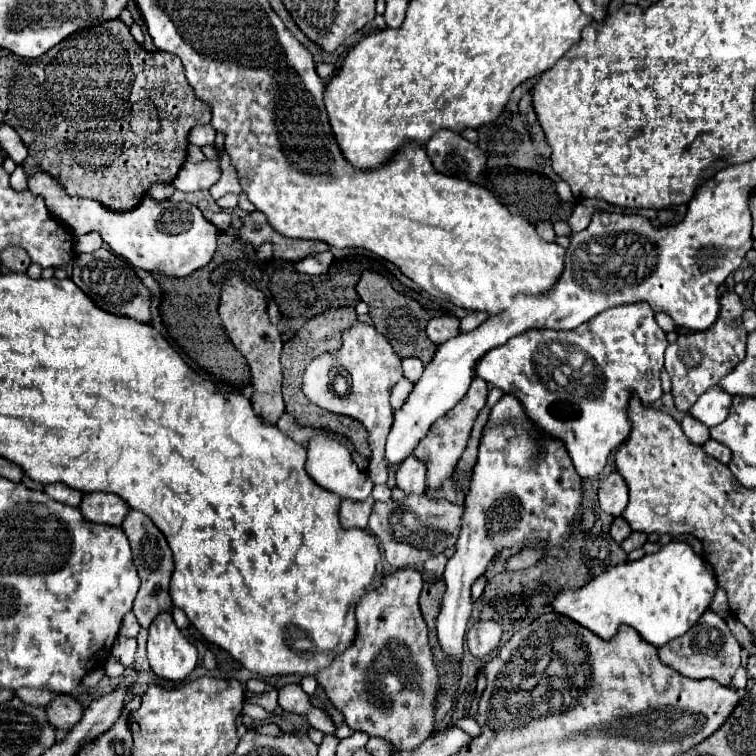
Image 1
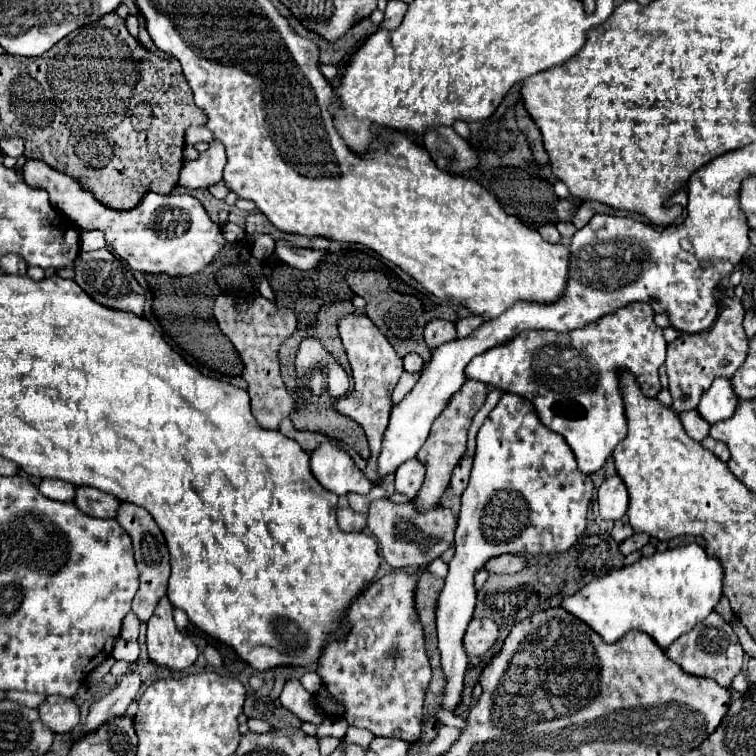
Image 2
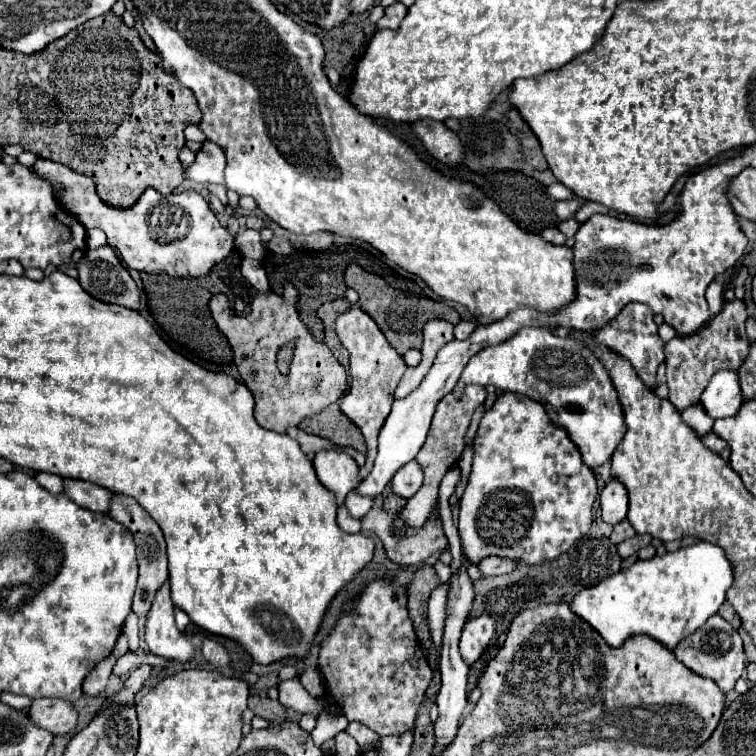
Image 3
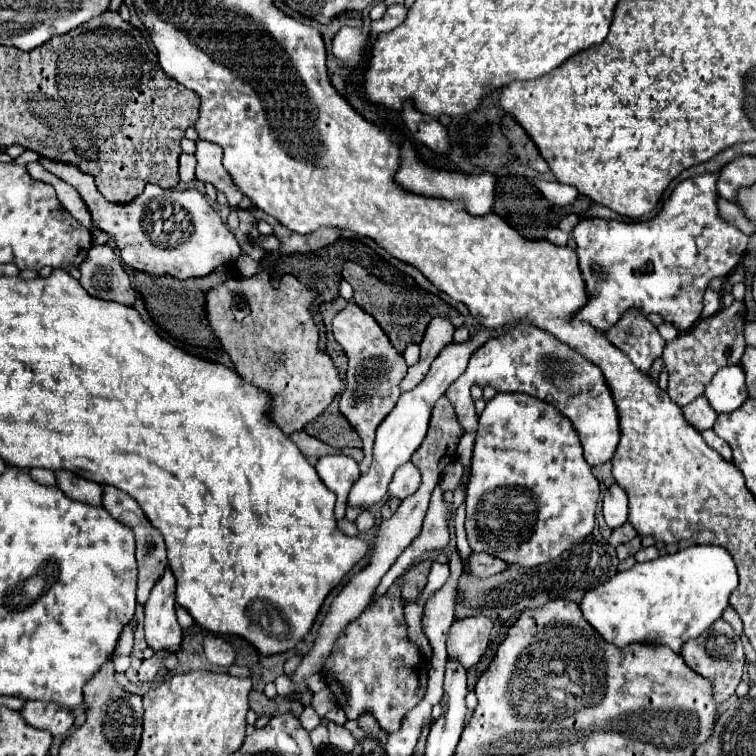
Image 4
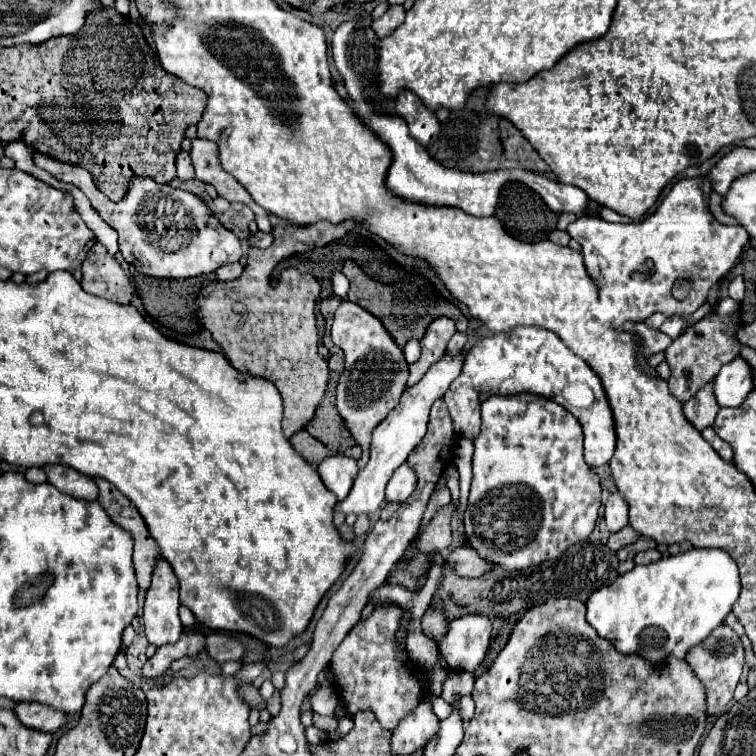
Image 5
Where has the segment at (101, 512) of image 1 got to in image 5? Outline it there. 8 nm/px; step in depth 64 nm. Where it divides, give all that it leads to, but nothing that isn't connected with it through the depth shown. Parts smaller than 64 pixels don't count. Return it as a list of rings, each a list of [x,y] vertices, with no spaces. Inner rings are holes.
[[[46,464],[42,470],[48,476],[48,482],[54,484],[60,492],[68,496],[76,496],[80,500],[96,500],[98,488],[92,478],[76,472],[74,468],[62,466],[62,464]]]

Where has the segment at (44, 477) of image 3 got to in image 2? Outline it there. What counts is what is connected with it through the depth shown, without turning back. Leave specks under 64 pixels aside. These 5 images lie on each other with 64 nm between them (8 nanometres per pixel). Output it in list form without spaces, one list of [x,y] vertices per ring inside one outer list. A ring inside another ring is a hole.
[[[42,478],[40,492],[56,500],[74,500],[74,486],[64,480],[56,480],[56,478]]]

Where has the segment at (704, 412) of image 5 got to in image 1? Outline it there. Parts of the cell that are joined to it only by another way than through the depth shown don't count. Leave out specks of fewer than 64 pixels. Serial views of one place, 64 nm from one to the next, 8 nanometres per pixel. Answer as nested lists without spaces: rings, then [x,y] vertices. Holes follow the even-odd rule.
[[[686,414],[684,420],[682,420],[682,430],[684,434],[688,436],[688,440],[692,440],[694,444],[704,444],[710,434],[708,434],[708,428],[704,428],[704,424],[700,424],[700,420],[696,420],[694,416]]]

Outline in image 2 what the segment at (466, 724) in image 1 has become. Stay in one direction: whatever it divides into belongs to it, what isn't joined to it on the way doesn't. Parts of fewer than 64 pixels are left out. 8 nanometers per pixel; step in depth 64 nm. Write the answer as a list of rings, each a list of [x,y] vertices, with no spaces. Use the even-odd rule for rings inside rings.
[[[445,709],[438,710],[438,712],[436,712],[436,718],[438,718],[438,722],[443,725],[454,726],[458,729],[466,726],[466,719]]]

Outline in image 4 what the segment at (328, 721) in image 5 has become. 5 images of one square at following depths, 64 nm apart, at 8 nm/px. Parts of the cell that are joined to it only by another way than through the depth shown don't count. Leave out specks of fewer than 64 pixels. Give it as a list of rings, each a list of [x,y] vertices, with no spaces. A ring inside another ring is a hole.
[[[326,722],[326,728],[330,732],[330,744],[344,750],[344,752],[352,752],[354,750],[354,736],[346,730],[346,728],[340,728],[338,724],[334,722]]]

